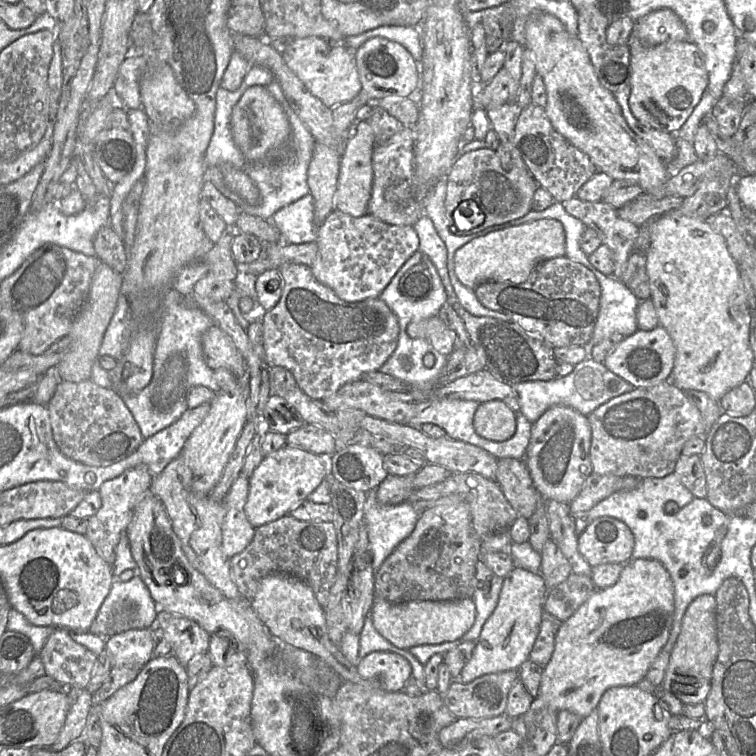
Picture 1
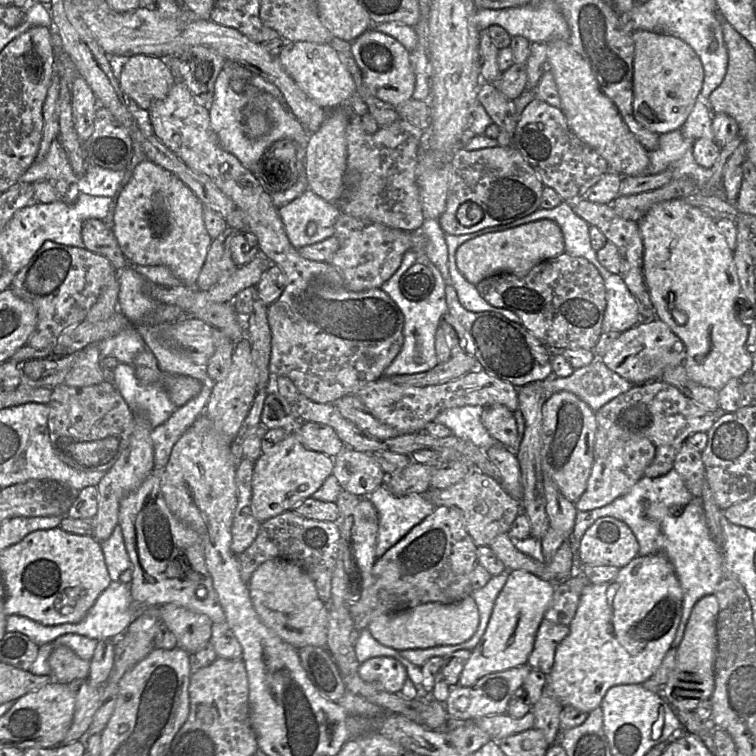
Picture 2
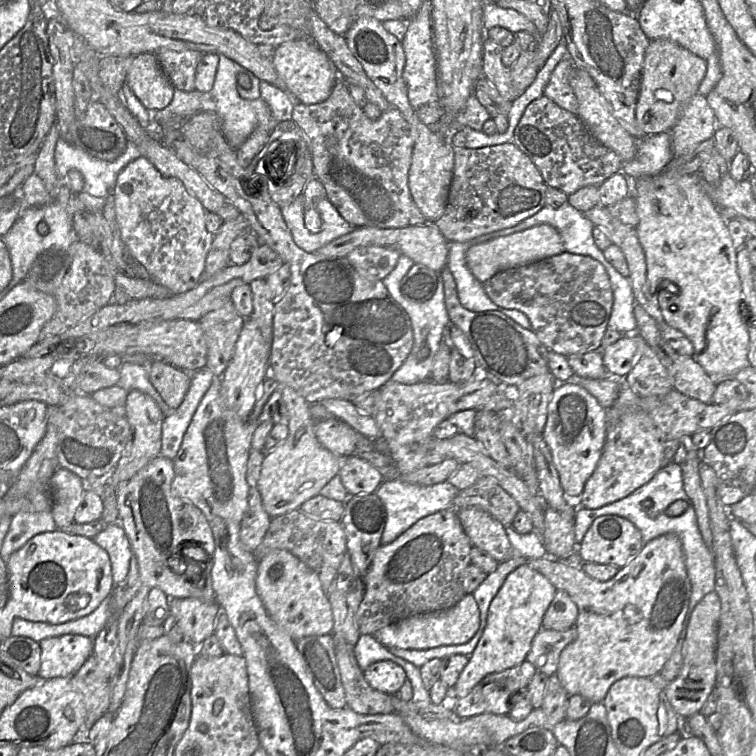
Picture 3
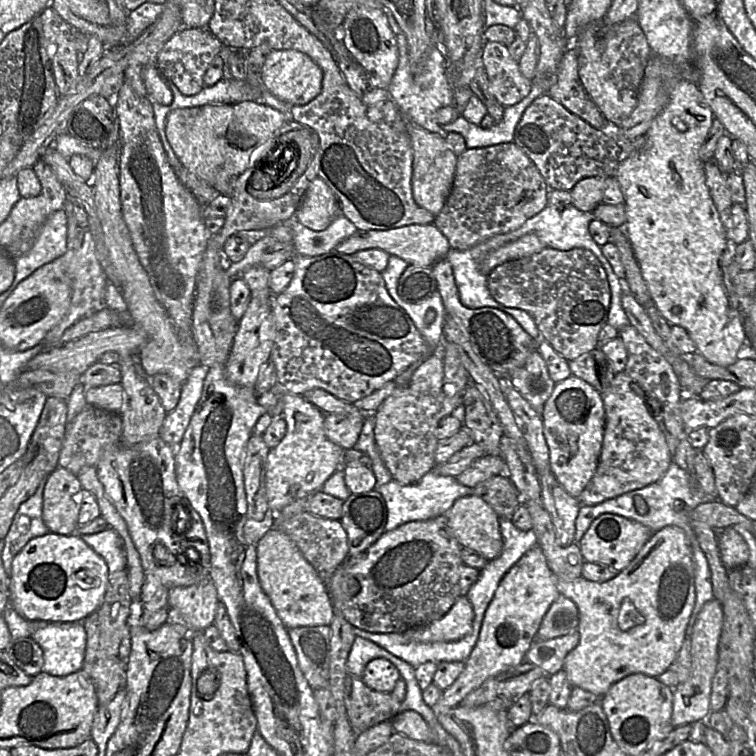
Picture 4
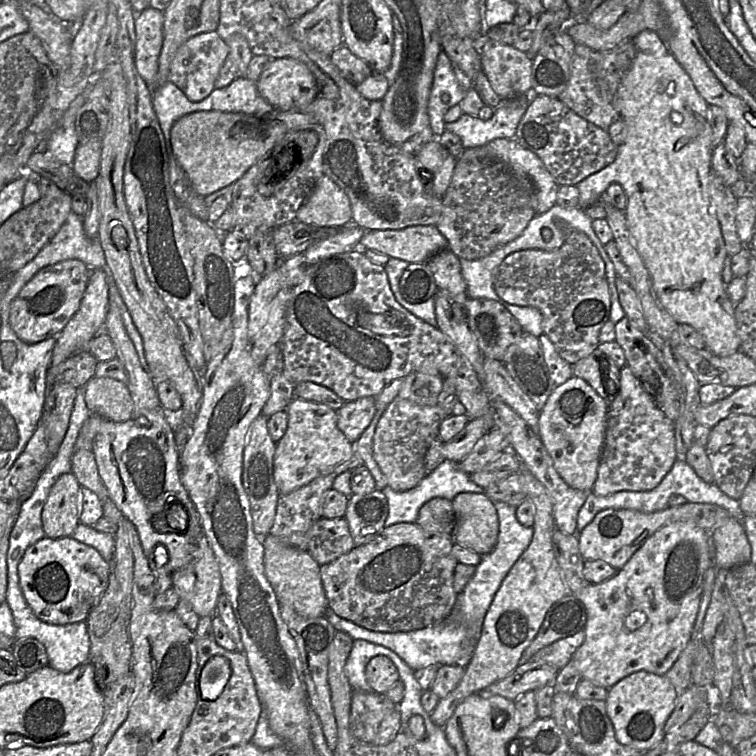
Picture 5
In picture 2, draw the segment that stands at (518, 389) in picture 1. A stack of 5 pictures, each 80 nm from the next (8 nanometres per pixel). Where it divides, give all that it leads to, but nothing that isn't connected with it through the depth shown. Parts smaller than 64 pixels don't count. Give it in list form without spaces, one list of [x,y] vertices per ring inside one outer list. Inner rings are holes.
[[[601,359],[578,368],[568,377],[552,376],[541,382],[546,400],[554,393],[571,392],[585,402],[594,412],[621,394],[633,384],[608,369]]]

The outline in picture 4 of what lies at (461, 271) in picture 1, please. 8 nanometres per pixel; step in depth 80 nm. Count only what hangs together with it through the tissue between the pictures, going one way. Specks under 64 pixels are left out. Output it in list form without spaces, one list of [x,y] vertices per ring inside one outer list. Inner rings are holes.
[[[526,234],[488,253],[480,263],[480,271],[488,276],[496,266],[507,261],[517,260],[539,253],[544,248],[546,248],[546,246],[540,241],[536,234]]]

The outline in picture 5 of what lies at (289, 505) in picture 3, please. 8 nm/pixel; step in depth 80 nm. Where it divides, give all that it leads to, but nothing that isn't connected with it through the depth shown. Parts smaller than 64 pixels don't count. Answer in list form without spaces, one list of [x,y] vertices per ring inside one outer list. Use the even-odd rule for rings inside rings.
[[[293,397],[287,409],[288,425],[284,436],[276,444],[273,475],[280,495],[288,494],[319,476],[331,473],[340,463],[355,451],[355,445],[348,441],[337,427],[337,411],[324,404]]]

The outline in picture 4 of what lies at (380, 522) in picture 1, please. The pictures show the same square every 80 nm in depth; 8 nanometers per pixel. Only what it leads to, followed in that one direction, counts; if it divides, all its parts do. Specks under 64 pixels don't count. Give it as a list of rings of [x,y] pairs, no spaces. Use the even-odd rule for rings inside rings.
[[[365,414],[365,421],[359,439],[354,446],[357,450],[366,453],[372,464],[376,477],[376,490],[382,495],[386,502],[388,516],[385,531],[389,532],[397,527],[413,521],[424,521],[438,516],[445,516],[454,502],[464,496],[473,494],[473,488],[462,485],[456,477],[441,476],[434,469],[426,473],[419,481],[411,485],[402,485],[395,480],[381,459],[375,442],[375,414]]]

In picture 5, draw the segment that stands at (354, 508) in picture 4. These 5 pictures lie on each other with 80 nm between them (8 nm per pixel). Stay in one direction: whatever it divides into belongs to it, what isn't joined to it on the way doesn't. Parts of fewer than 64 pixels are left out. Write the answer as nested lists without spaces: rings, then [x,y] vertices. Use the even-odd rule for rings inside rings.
[[[382,490],[368,494],[352,494],[344,518],[349,525],[354,546],[372,541],[385,528],[388,502]]]

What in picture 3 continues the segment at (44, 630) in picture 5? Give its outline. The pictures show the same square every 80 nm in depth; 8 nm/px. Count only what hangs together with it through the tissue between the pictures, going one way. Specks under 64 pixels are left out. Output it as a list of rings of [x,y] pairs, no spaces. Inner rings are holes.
[[[66,634],[43,639],[41,647],[41,666],[38,676],[41,679],[71,677],[93,653],[93,638]]]

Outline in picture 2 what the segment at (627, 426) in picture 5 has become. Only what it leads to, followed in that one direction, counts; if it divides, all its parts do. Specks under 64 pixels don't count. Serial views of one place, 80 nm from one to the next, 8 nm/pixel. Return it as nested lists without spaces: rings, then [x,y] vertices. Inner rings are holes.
[[[630,437],[627,440],[620,440],[608,456],[595,460],[585,492],[575,502],[576,510],[584,512],[602,508],[626,494],[644,477],[644,472],[652,463],[655,454],[654,444],[645,437]]]

